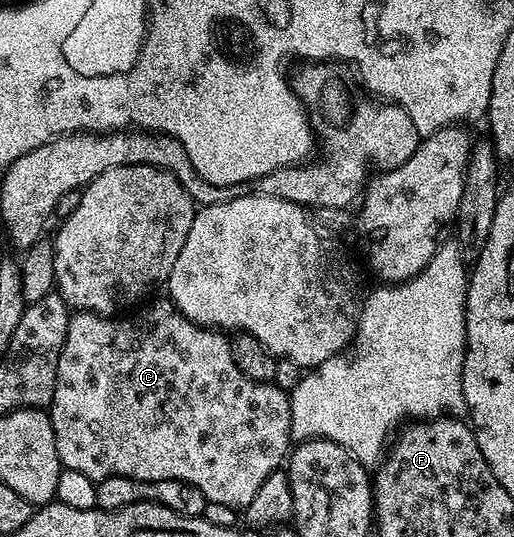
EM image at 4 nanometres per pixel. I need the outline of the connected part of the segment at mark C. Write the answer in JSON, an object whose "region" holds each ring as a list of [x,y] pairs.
{"region":[[[170,300],[162,301],[148,301],[146,303],[148,306],[140,314],[131,314],[120,322],[114,322],[116,320],[114,317],[90,312],[71,314],[65,344],[57,360],[57,384],[53,388],[53,400],[49,407],[59,465],[64,470],[85,472],[85,476],[89,476],[96,484],[109,476],[125,476],[142,482],[181,480],[193,484],[193,488],[201,488],[208,502],[225,504],[234,510],[245,508],[253,500],[253,496],[257,496],[257,488],[261,488],[261,484],[265,484],[269,475],[284,465],[292,449],[293,439],[289,420],[291,399],[288,391],[269,382],[249,380],[249,376],[245,376],[245,372],[237,368],[237,360],[233,360],[231,343],[226,333],[215,328],[199,326],[186,318]]]}

